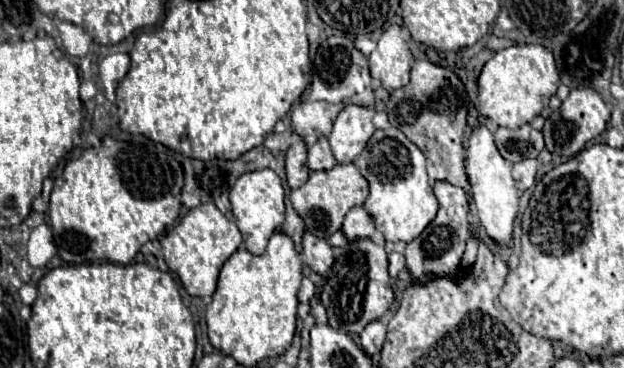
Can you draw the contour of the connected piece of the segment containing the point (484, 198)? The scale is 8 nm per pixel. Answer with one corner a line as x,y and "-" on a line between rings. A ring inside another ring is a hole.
483,125
473,129
473,135
469,137
467,177
471,181
471,191
473,191
473,199
477,205
477,215
479,215
481,225
485,227
487,235
495,243
509,247
513,243
513,221
519,211
519,193
511,177
511,163
501,157
501,153
495,147
491,131

